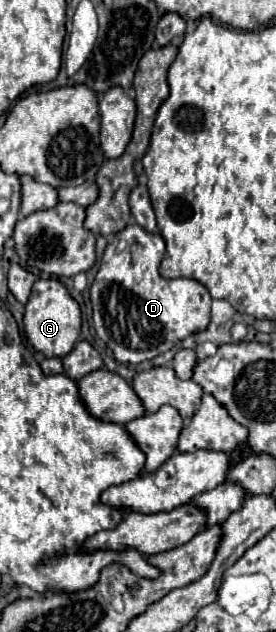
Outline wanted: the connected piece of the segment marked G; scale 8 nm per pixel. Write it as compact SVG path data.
M39 279L35 281L29 303L25 305L23 323L27 339L37 351L45 353L45 357L65 357L81 333L81 309L59 279Z

